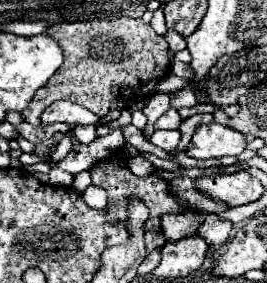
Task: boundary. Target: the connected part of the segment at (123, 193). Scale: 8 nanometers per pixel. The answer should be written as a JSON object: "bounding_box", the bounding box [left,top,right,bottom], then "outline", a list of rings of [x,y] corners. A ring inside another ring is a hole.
{"bounding_box":[89,150,189,232],"outline":[[[115,150],[109,160],[95,164],[89,170],[89,174],[91,174],[93,186],[99,186],[99,188],[103,188],[107,192],[109,204],[105,208],[105,218],[107,218],[109,224],[127,226],[127,216],[129,216],[129,206],[127,204],[129,204],[131,198],[137,198],[139,202],[143,202],[149,208],[149,220],[143,226],[145,232],[161,232],[161,216],[163,214],[181,214],[181,212],[189,210],[189,206],[185,204],[185,200],[181,200],[175,194],[171,194],[171,188],[169,188],[167,180],[163,180],[159,176],[147,176],[147,178],[135,176],[129,170],[129,166],[127,166],[127,156],[123,154],[123,150]]]}

